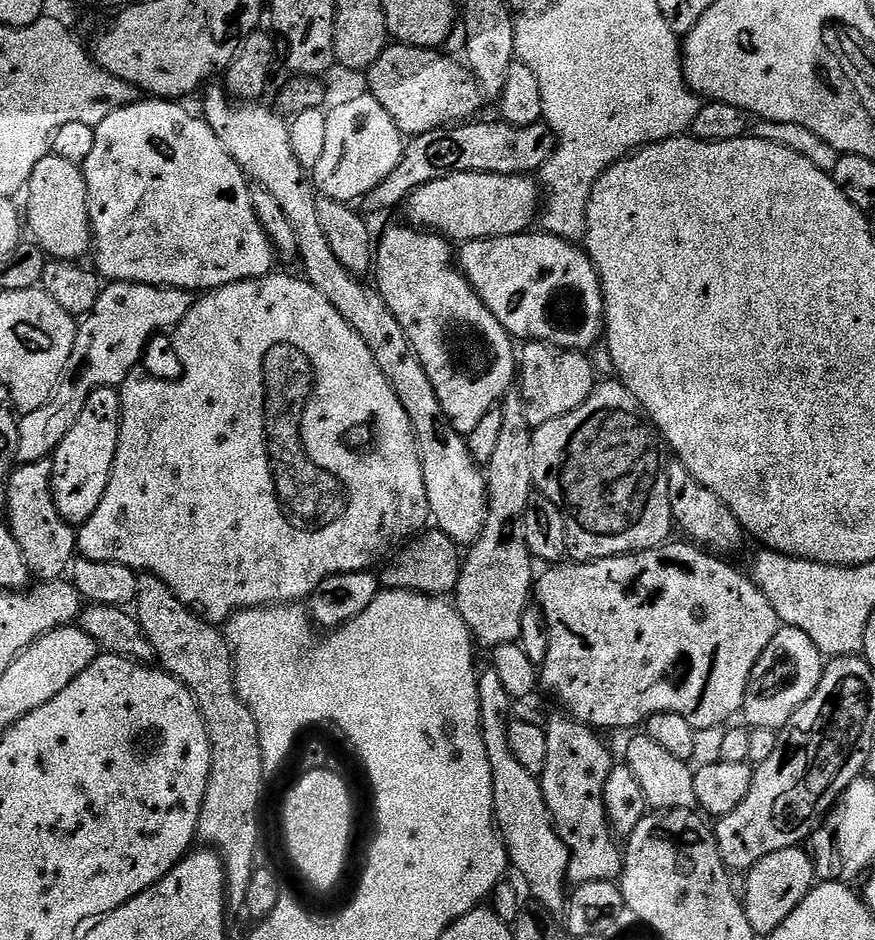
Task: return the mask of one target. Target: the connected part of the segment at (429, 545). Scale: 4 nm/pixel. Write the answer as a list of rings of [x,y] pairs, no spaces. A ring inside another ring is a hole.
[[[428,530],[407,541],[379,569],[378,575],[385,589],[398,592],[420,592],[424,596],[444,598],[456,591],[461,563],[462,552],[456,543],[442,531]]]

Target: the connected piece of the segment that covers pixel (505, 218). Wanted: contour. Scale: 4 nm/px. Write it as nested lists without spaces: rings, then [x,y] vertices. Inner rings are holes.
[[[463,172],[462,174],[450,174],[446,178],[438,178],[426,186],[417,188],[408,197],[406,209],[408,208],[408,216],[413,220],[409,221],[413,225],[424,230],[435,230],[449,241],[463,242],[466,240],[490,240],[494,236],[518,236],[522,232],[529,231],[531,224],[528,223],[531,220],[533,223],[537,219],[538,205],[541,200],[541,189],[531,175],[503,176],[485,172]]]

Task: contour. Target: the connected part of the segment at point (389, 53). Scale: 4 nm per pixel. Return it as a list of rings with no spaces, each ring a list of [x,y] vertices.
[[[393,43],[367,69],[367,91],[394,118],[405,137],[420,136],[437,128],[467,121],[482,105],[480,88],[463,63],[455,64],[448,56],[427,48],[411,48],[409,44]]]

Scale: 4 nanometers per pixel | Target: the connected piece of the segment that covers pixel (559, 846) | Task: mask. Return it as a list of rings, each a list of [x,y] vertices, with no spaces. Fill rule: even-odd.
[[[490,666],[485,667],[485,672],[483,669],[483,671],[479,673],[478,698],[480,699],[480,729],[482,730],[482,742],[486,746],[486,754],[490,758],[490,770],[492,771],[492,789],[494,790],[494,806],[492,807],[492,811],[494,813],[494,819],[498,829],[498,835],[500,839],[504,841],[504,848],[508,852],[508,863],[513,869],[517,868],[517,870],[520,871],[521,878],[528,883],[528,888],[532,891],[531,899],[535,901],[535,903],[540,904],[546,910],[550,910],[554,914],[563,913],[564,909],[568,907],[568,898],[570,895],[570,881],[568,879],[568,863],[570,862],[570,854],[568,853],[568,847],[566,846],[566,842],[562,842],[562,838],[557,834],[556,827],[552,825],[552,815],[546,806],[546,798],[540,789],[539,779],[532,776],[530,774],[530,770],[526,770],[526,766],[522,766],[522,762],[518,762],[518,758],[514,758],[514,750],[510,750],[510,742],[508,741],[510,715],[508,716],[508,711],[514,707],[514,701],[510,694],[506,694],[506,690],[502,686],[501,680],[498,679],[498,674]]]

